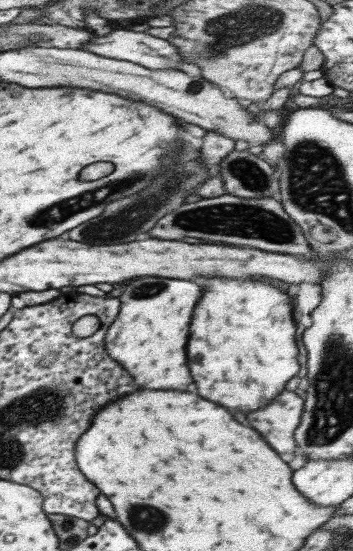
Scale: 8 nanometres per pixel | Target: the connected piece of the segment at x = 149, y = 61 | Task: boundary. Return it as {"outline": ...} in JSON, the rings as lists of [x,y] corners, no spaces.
{"outline":[[[123,27],[115,30],[112,29],[107,36],[93,35],[87,44],[81,46],[81,50],[94,53],[99,57],[130,61],[151,71],[157,71],[158,69],[180,69],[183,71],[183,68],[187,67],[188,64],[182,60],[182,55],[179,53],[179,50],[175,49],[169,41],[151,37],[151,35],[147,35],[144,32],[137,33],[135,31],[129,31]]]}

